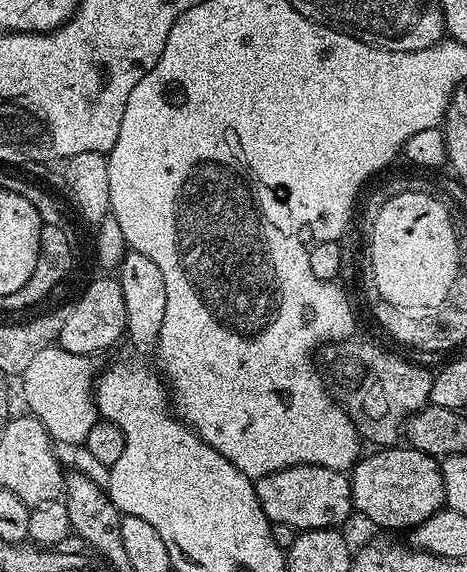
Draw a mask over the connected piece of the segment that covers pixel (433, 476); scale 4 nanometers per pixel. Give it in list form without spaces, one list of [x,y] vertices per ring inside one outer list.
[[[380,448],[372,452],[376,454],[365,453],[350,471],[355,513],[365,514],[384,530],[407,531],[445,505],[441,463],[421,450],[400,449]]]

